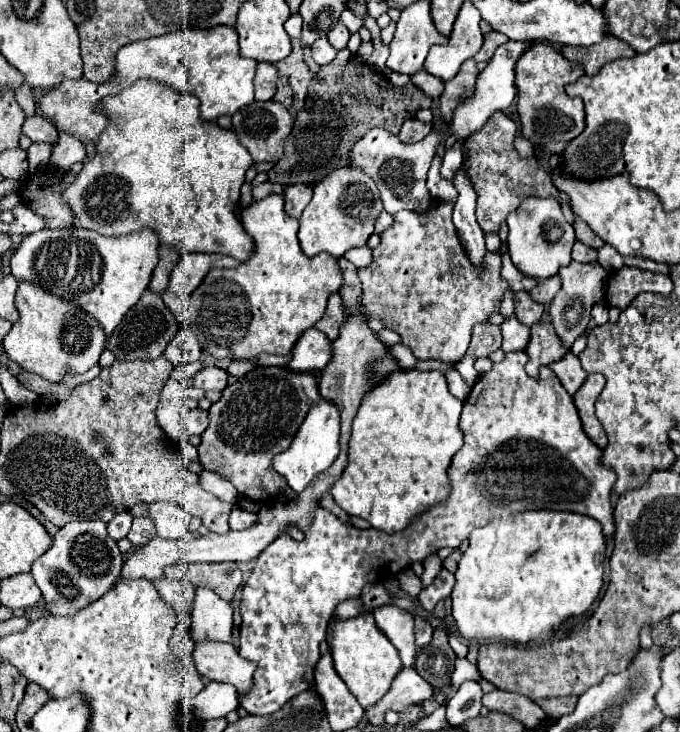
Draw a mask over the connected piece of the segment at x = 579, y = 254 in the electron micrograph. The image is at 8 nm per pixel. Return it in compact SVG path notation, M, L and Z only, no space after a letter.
M576 241L574 249L572 249L572 259L574 259L574 261L580 261L580 263L592 263L592 261L596 261L596 257L598 257L596 249L592 249L592 247L588 247L588 245Z

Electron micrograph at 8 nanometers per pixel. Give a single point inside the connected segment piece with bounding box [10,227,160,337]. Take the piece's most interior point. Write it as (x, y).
(104, 275)

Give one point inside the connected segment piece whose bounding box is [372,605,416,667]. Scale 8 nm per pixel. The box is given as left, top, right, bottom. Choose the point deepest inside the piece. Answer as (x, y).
(398, 625)

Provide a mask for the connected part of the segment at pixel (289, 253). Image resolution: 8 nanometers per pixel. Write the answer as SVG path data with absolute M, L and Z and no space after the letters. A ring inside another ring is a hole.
M268 195L260 201L254 201L240 213L244 229L256 241L256 249L250 261L240 263L234 269L212 269L202 285L192 293L190 311L200 309L200 315L192 315L194 319L202 319L202 331L194 331L200 345L208 343L208 353L224 359L246 359L262 353L288 355L294 347L296 339L318 319L322 319L326 301L332 293L338 293L342 285L342 271L338 261L328 253L318 253L314 257L306 257L298 245L298 219L292 219L284 211L282 195Z

